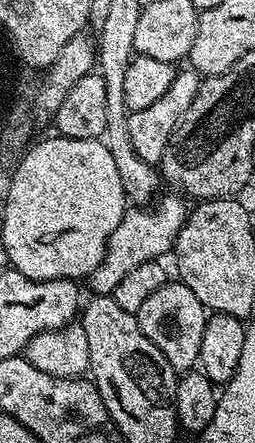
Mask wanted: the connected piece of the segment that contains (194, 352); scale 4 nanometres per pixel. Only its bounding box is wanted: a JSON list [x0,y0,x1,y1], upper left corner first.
[135,281,209,373]

